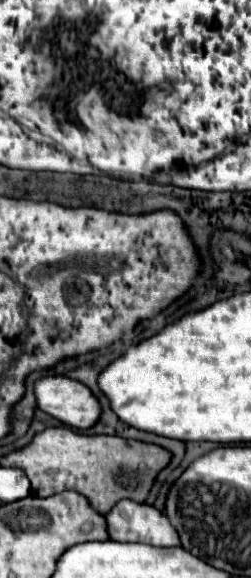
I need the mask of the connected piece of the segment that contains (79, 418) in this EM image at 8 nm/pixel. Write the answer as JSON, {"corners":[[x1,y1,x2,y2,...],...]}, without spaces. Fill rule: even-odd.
{"corners":[[67,376,41,378,35,384,35,396,43,412,73,428,91,428,101,418,97,396,85,384]]}

